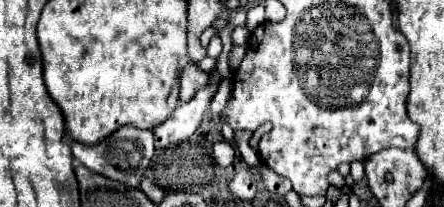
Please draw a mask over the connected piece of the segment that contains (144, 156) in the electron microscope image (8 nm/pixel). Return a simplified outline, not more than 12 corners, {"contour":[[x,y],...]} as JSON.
{"contour":[[126,126],[94,148],[72,142],[92,172],[130,188],[154,156],[152,130]]}

